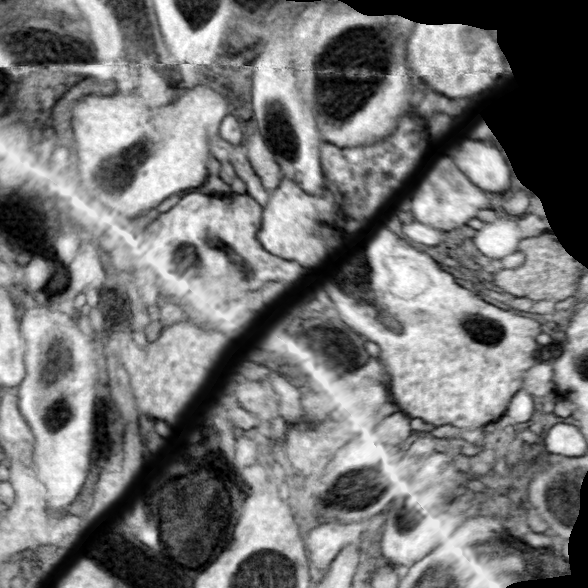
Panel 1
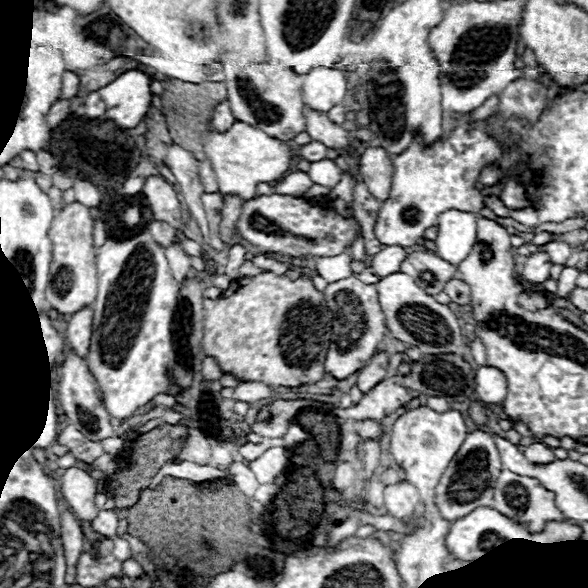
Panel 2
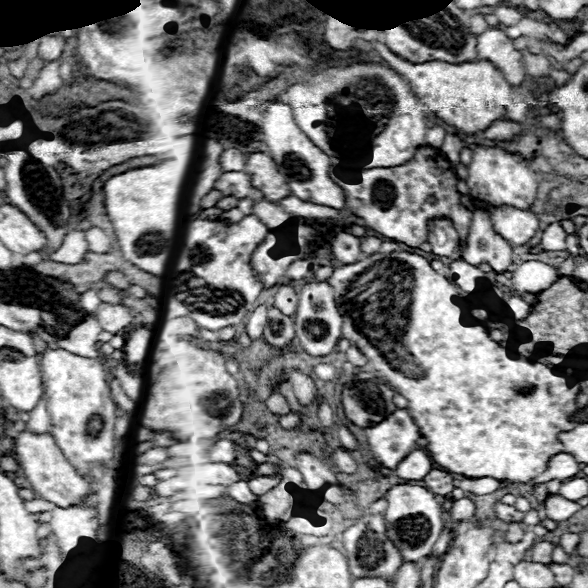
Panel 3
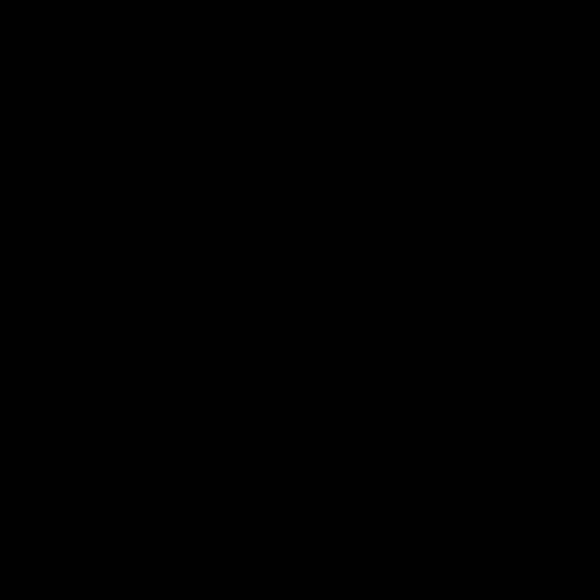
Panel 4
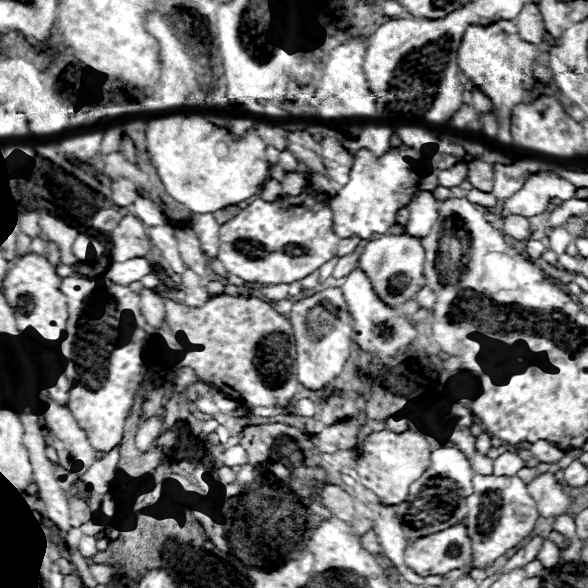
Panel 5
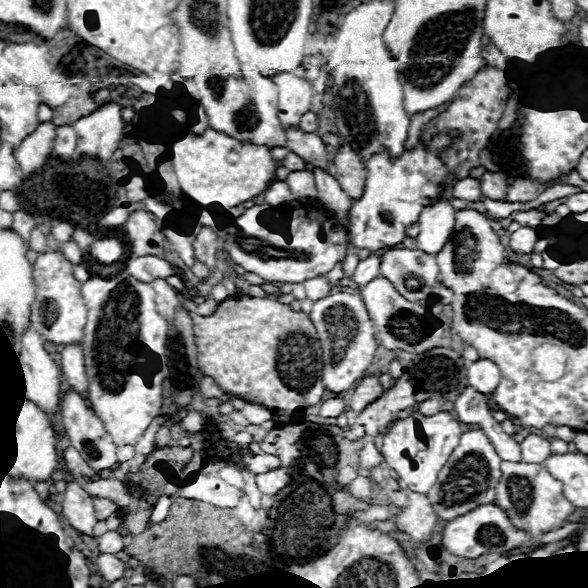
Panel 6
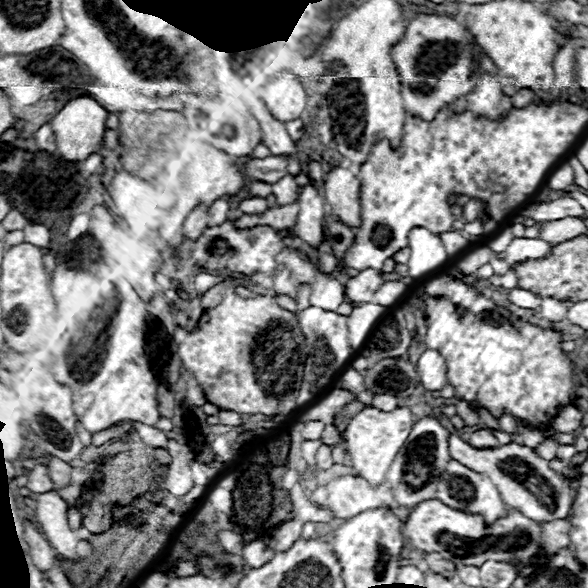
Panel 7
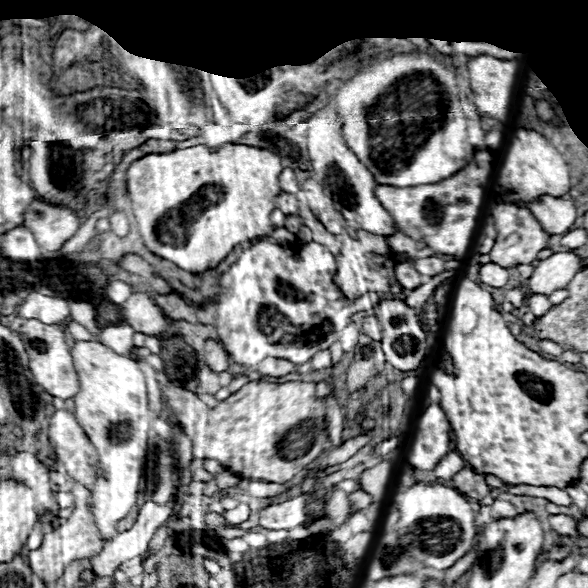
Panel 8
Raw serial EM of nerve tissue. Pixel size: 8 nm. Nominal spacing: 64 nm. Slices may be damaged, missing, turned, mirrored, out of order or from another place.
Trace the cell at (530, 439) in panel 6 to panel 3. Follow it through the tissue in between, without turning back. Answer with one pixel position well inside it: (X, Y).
(464, 508)

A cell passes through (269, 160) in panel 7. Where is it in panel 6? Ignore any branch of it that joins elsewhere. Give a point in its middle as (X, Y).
(292, 162)

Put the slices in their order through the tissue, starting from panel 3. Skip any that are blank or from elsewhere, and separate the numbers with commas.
3, 8, 1, 5, 6, 2, 7

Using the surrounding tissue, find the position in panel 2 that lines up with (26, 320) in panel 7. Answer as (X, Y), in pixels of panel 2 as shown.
(72, 280)

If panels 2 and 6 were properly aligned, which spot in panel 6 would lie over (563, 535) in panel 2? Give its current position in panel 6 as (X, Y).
(567, 525)

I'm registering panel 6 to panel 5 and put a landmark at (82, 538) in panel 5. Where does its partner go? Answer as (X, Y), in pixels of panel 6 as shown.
(104, 531)

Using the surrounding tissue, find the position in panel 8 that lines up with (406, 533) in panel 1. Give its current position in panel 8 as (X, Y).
(491, 581)

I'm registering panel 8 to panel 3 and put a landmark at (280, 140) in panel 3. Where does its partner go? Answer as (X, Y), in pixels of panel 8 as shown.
(325, 161)

